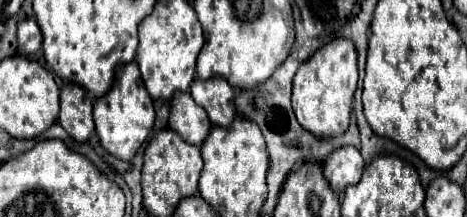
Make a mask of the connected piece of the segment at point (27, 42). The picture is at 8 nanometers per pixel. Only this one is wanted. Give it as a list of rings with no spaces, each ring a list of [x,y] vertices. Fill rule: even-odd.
[[[25,19],[17,25],[17,53],[19,55],[33,55],[41,47],[41,31],[35,19]]]

